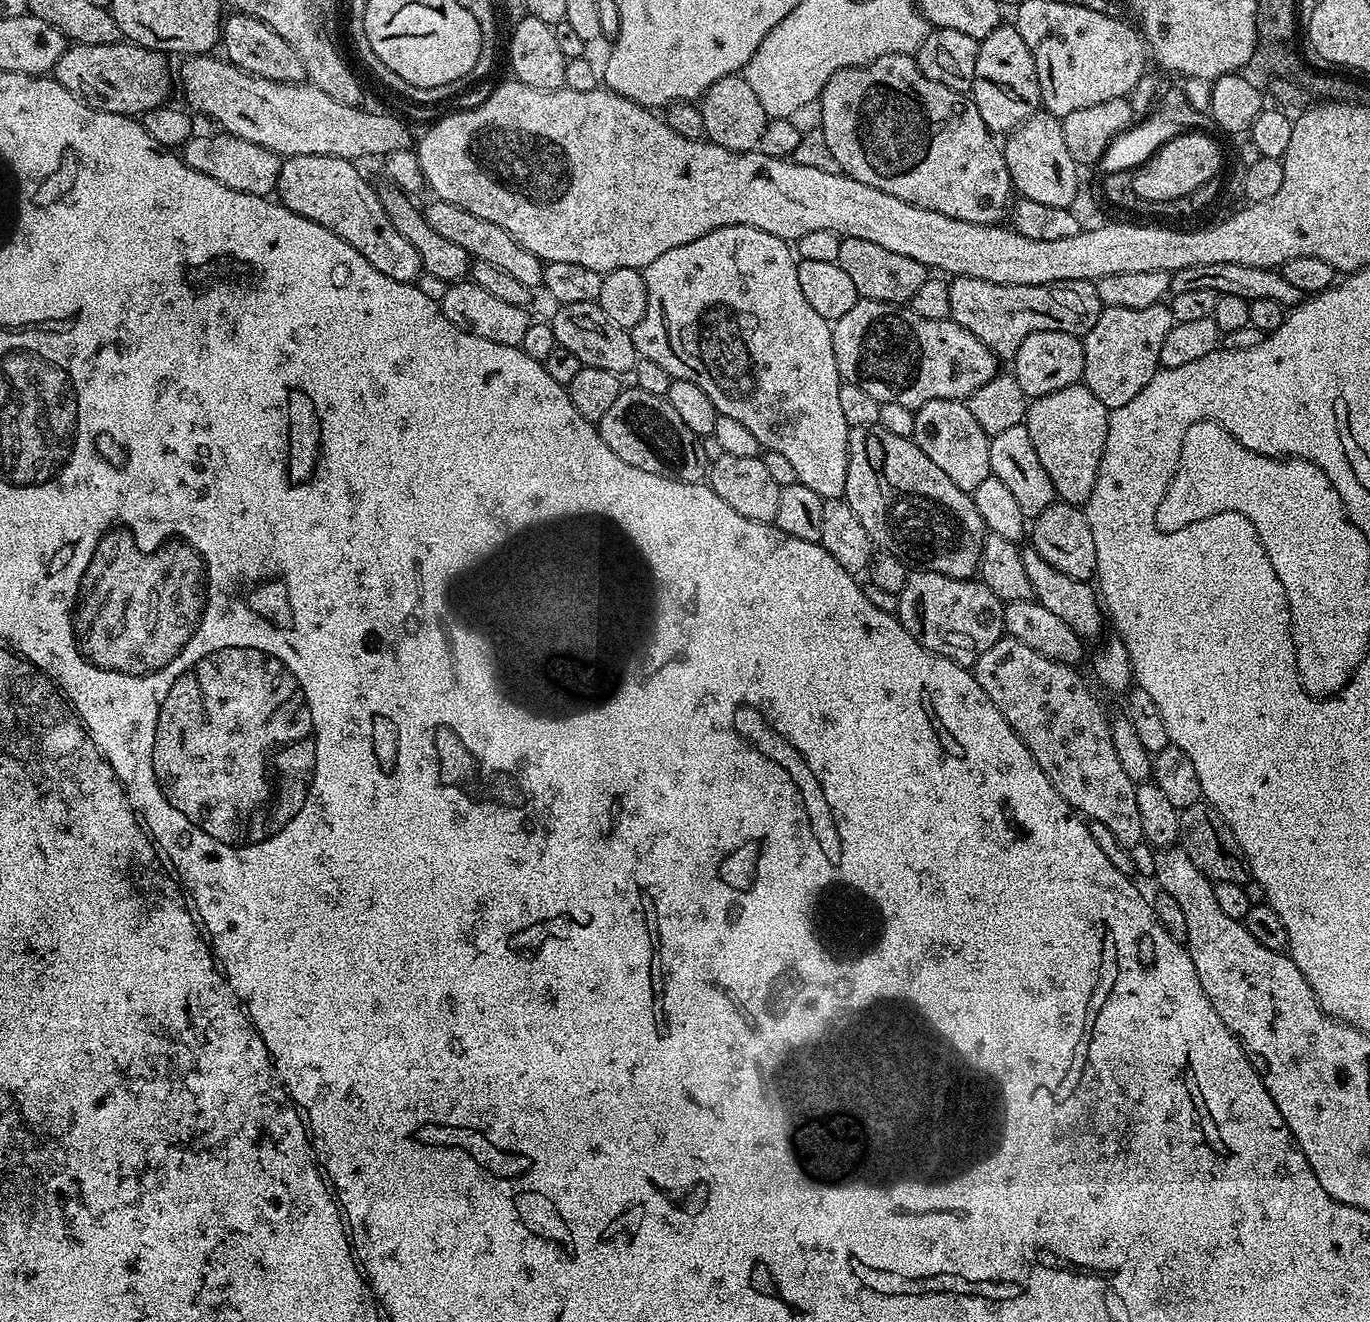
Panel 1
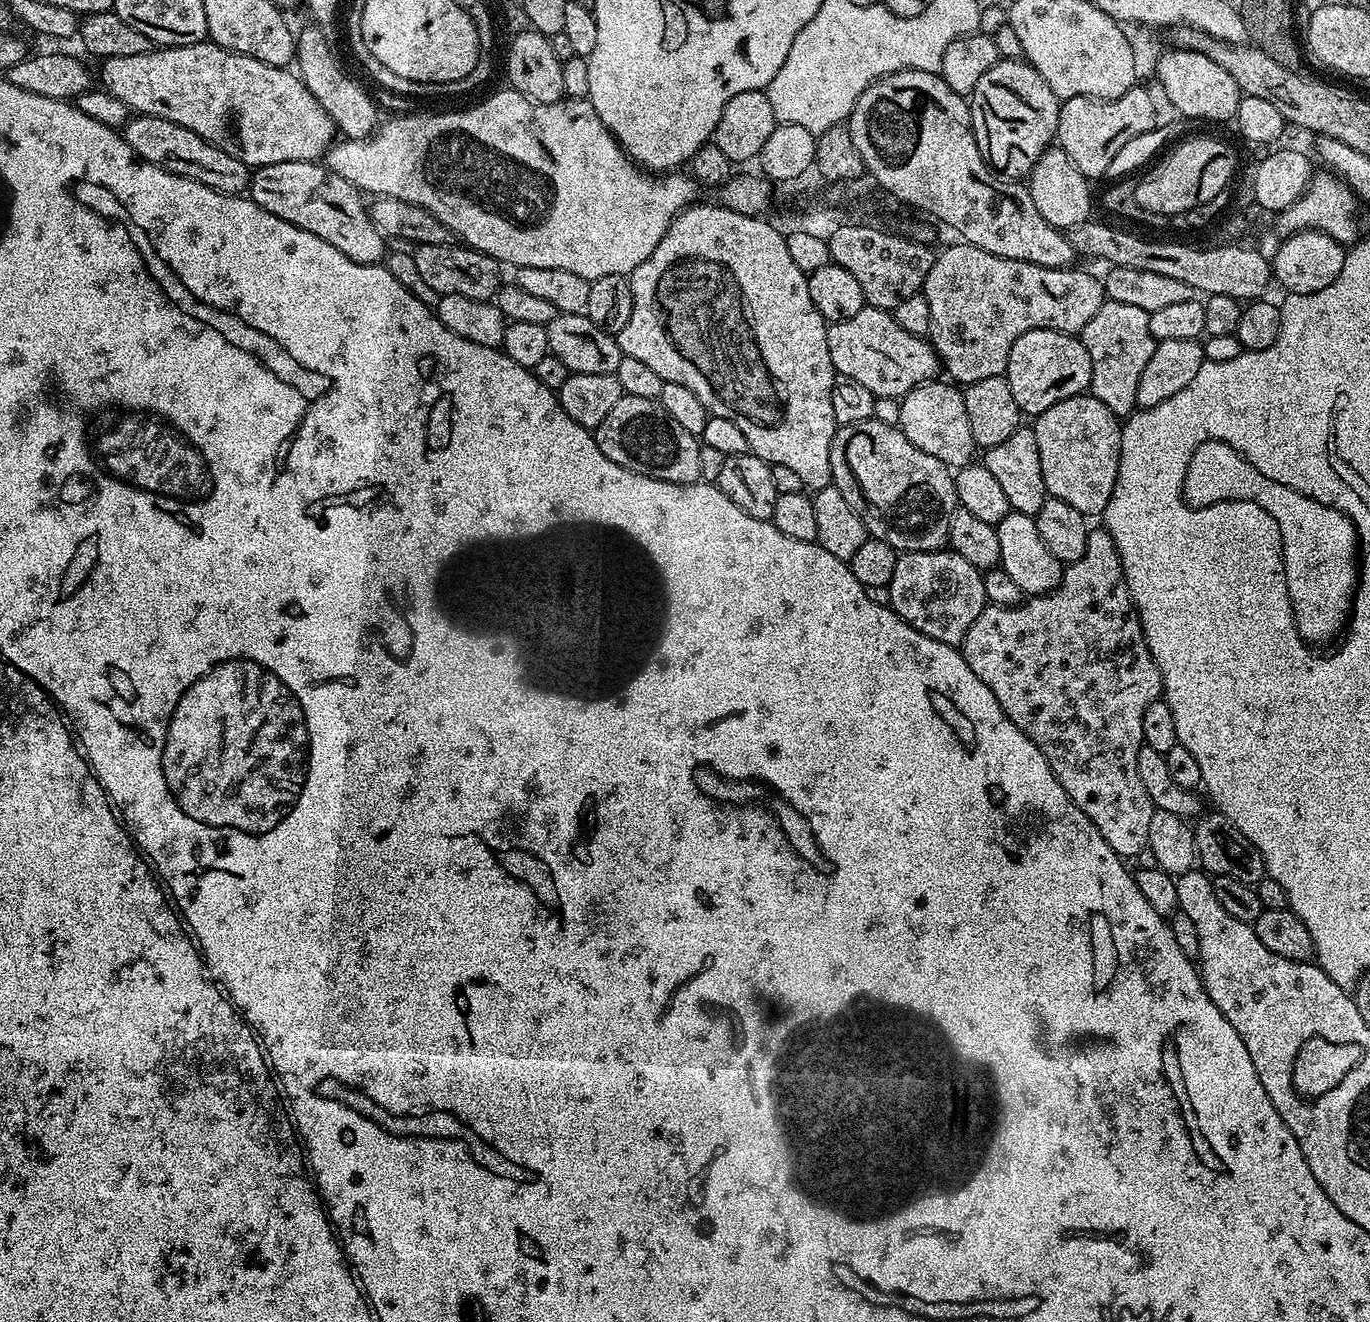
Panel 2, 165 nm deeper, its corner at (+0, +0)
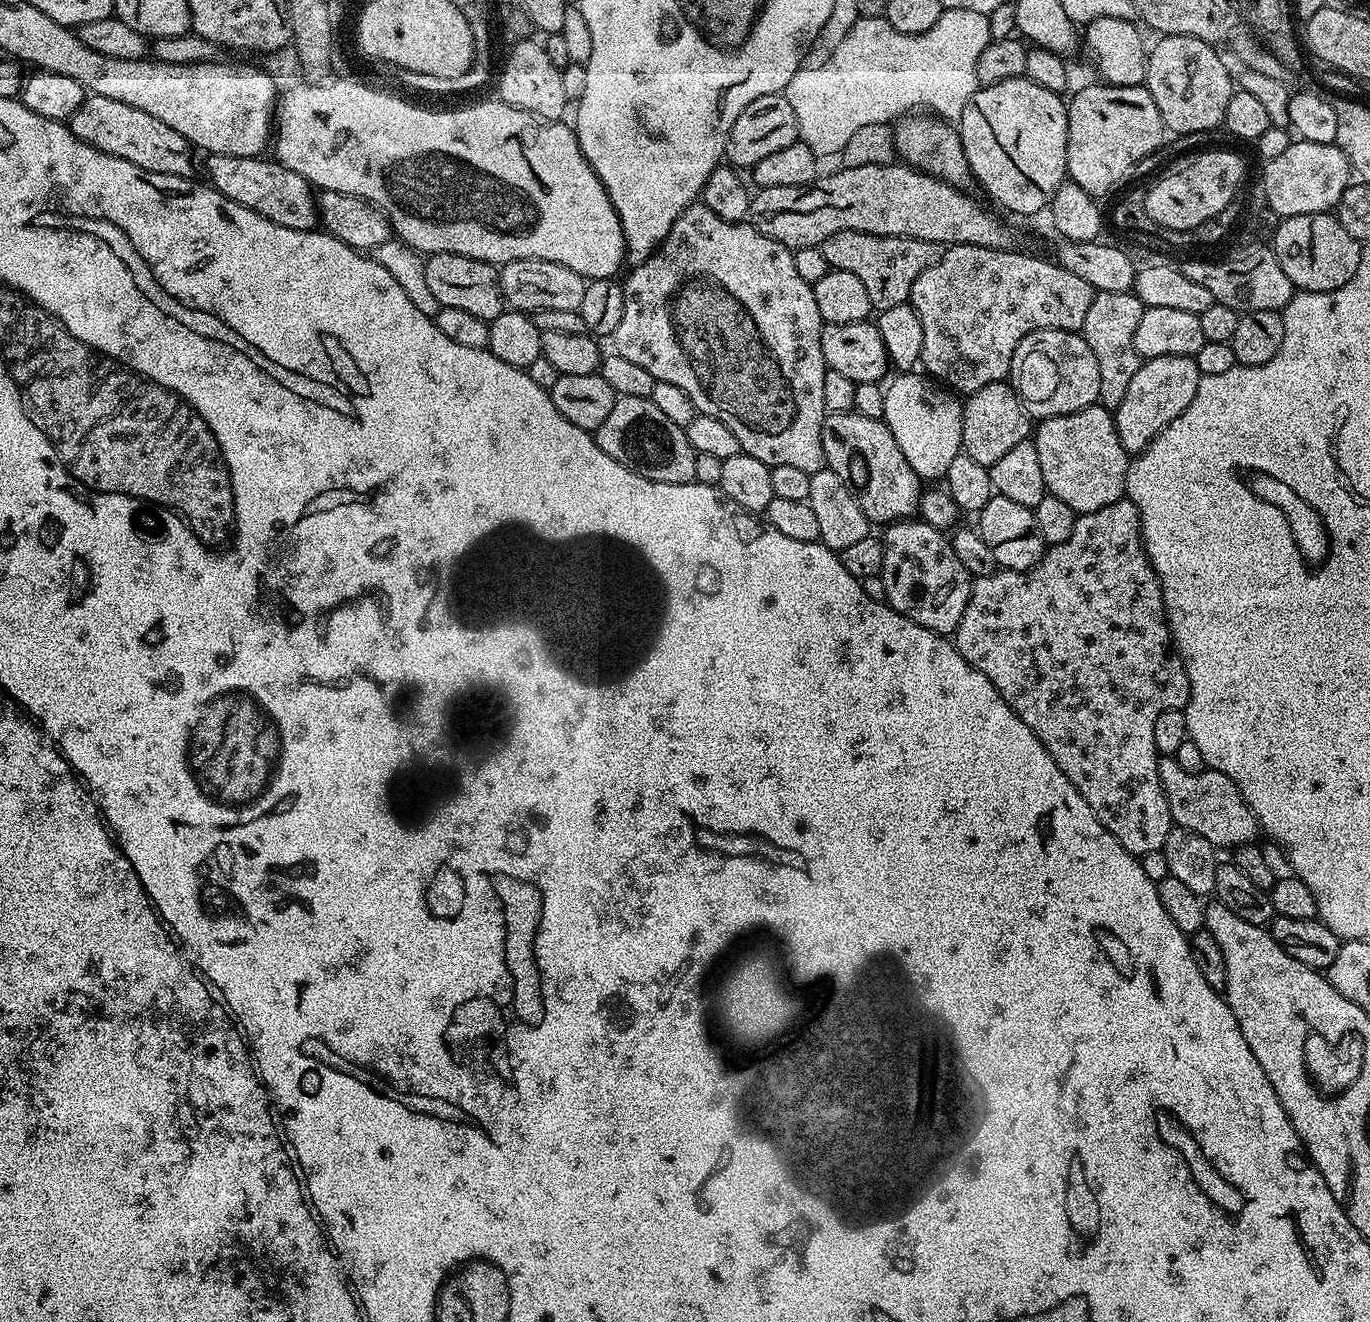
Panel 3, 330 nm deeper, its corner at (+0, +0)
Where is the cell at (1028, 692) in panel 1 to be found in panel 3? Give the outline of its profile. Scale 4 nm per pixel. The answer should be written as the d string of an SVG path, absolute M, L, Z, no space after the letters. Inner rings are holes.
M1122 499L1110 506L1102 506L1097 512L1086 512L1077 515L1074 530L1066 542L1051 545L1044 556L1033 568L1025 572L1009 572L997 570L989 576L977 576L972 582L972 593L968 599L966 610L958 622L954 633L954 643L962 658L976 672L981 672L985 678L998 690L998 694L1008 703L1010 710L1030 726L1030 730L1046 746L1050 758L1070 778L1074 790L1086 798L1086 806L1094 810L1098 822L1122 842L1125 850L1139 858L1142 854L1150 854L1150 850L1163 849L1166 838L1173 830L1170 806L1166 802L1166 794L1162 790L1162 782L1158 774L1160 761L1154 746L1154 722L1162 710L1171 708L1183 709L1188 704L1190 682L1186 678L1184 664L1172 643L1172 631L1168 628L1168 619L1164 613L1164 599L1160 589L1160 580L1148 562L1140 539L1140 512L1130 499Z

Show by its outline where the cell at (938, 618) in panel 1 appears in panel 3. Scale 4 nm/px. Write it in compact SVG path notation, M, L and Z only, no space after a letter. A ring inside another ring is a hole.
M919 518L895 520L883 529L882 571L886 603L926 630L947 637L955 633L972 593L973 577L958 562L952 541L945 533Z

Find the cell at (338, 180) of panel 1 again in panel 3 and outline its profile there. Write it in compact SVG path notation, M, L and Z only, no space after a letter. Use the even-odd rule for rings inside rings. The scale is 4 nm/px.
M209 155L207 157L207 183L226 198L238 202L238 206L246 206L250 210L262 214L262 218L266 218L270 222L278 222L278 226L286 226L290 230L302 230L303 232L313 231L318 224L318 196L313 185L309 184L306 178L302 178L302 174L294 174L294 170L290 170L275 159L264 159L260 156Z

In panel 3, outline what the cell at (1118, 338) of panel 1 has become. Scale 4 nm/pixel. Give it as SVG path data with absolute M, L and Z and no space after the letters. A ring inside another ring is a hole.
M1132 290L1120 293L1097 291L1090 302L1082 335L1090 350L1094 350L1094 358L1098 361L1099 403L1109 410L1115 410L1122 398L1126 398L1126 390L1140 369L1142 357L1138 350L1134 350L1134 330L1144 309L1144 304Z

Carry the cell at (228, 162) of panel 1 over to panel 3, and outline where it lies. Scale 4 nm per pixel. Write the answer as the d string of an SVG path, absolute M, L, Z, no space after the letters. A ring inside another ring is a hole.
M85 95L82 106L78 106L78 110L74 110L74 114L66 123L68 129L82 142L86 142L114 158L122 158L142 170L185 178L193 175L192 155L194 155L194 149L188 140L182 138L182 134L178 134L178 130L170 130L170 126L166 126L166 122L146 114L146 110L126 106L126 102L118 102L118 98Z

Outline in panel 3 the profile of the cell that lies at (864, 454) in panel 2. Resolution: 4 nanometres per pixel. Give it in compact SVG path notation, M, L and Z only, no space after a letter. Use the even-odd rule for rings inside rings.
M854 410L825 415L822 426L822 450L826 467L838 474L838 478L842 478L842 482L846 482L846 486L852 489L858 506L862 506L862 514L866 514L866 518L873 525L887 526L895 520L907 520L917 515L922 495L922 481L918 474L914 474L914 470L910 470L910 462L902 458L902 450L898 450L898 442L894 442L894 434L890 434L883 420L859 416Z

